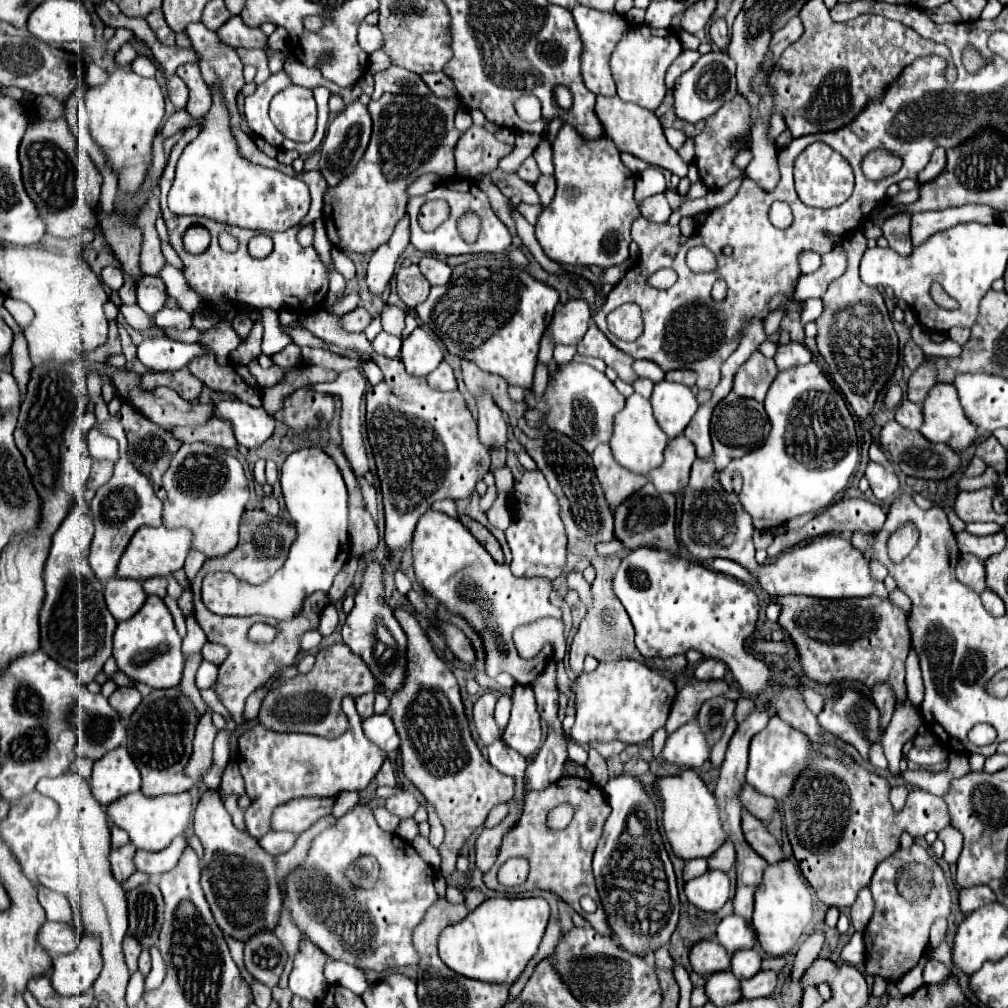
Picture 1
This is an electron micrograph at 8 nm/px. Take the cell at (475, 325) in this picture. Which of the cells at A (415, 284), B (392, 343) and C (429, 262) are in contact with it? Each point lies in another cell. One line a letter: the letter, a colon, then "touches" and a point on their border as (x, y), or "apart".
A: touches (425, 299)
B: apart
C: touches (445, 282)

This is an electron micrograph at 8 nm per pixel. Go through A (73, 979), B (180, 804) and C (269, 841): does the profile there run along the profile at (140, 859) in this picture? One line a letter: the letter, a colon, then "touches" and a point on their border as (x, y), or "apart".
A: apart
B: touches (164, 847)
C: apart

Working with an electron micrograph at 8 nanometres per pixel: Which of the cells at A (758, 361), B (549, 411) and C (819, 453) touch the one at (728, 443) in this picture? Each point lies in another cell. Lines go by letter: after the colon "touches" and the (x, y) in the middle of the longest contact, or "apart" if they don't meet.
A: touches (747, 397)
B: apart
C: touches (757, 448)

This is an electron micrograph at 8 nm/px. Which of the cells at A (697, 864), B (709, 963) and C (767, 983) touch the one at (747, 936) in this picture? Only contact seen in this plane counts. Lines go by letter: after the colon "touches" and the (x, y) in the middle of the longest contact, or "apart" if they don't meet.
A: apart
B: touches (723, 946)
C: apart

